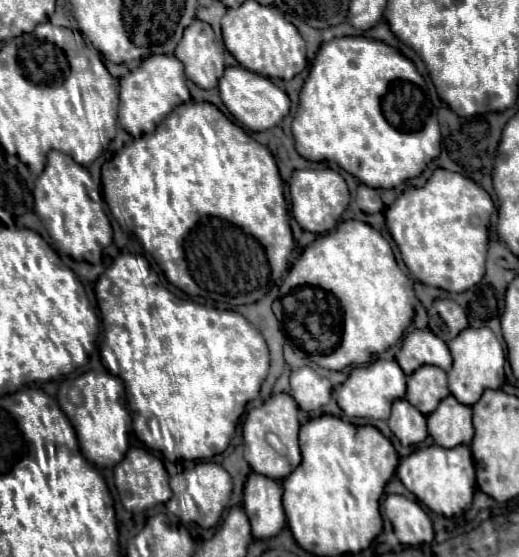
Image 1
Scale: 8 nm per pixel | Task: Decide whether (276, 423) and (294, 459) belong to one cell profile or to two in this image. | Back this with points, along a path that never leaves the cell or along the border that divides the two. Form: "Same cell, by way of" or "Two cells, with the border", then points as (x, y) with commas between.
Same cell, by way of (289, 439)

